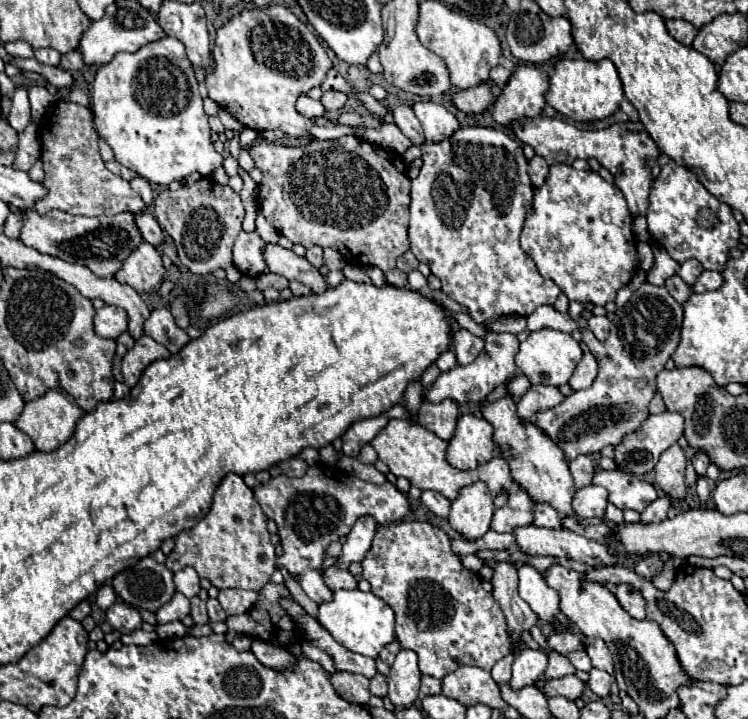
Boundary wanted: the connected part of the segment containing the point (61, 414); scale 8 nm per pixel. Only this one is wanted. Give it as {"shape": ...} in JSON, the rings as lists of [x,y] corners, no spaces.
{"shape":[[[49,390],[45,396],[25,404],[15,426],[33,440],[37,452],[51,452],[55,448],[59,448],[61,444],[65,444],[73,436],[75,424],[79,422],[81,416],[83,416],[83,410],[75,404],[73,396],[69,396],[63,390]]]}

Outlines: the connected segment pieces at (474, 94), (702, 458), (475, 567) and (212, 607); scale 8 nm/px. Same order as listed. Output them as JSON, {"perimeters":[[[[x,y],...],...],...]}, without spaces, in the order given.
{"perimeters":[[[[489,84],[485,86],[475,86],[475,88],[469,88],[469,90],[461,90],[453,96],[453,102],[455,106],[461,110],[461,112],[471,112],[471,114],[477,114],[477,112],[483,112],[487,110],[491,104],[493,104],[493,94],[489,90]]],[[[697,452],[693,458],[691,458],[691,462],[693,462],[693,468],[695,468],[695,472],[697,472],[697,476],[705,476],[705,472],[707,472],[707,466],[709,466],[709,456],[705,454],[705,452]]],[[[469,554],[461,557],[461,562],[467,570],[474,573],[478,573],[484,566],[484,561],[478,558],[475,554]]],[[[209,598],[209,600],[207,600],[207,610],[209,610],[211,622],[219,622],[219,620],[225,620],[225,618],[227,618],[225,610],[221,608],[219,600],[215,600],[215,598]]]]}

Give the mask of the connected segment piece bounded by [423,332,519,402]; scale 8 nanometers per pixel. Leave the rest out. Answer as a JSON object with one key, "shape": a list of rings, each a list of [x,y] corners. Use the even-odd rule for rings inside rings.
{"shape":[[[487,332],[483,352],[467,366],[457,366],[453,370],[441,372],[441,376],[431,386],[423,388],[423,400],[427,400],[427,402],[443,402],[447,398],[455,400],[455,402],[481,402],[481,400],[485,400],[491,390],[495,390],[507,378],[517,374],[517,366],[515,366],[517,350],[519,350],[519,340],[515,334]]]}

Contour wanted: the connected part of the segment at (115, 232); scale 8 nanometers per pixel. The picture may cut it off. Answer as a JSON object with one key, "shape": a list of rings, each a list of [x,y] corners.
{"shape":[[[29,210],[25,224],[21,228],[21,242],[43,254],[87,266],[93,274],[101,278],[113,278],[121,268],[123,260],[131,256],[143,242],[135,218],[137,216],[129,212],[117,216],[87,218],[87,216],[73,216],[63,210],[51,210],[47,216],[39,216],[35,210]]]}

